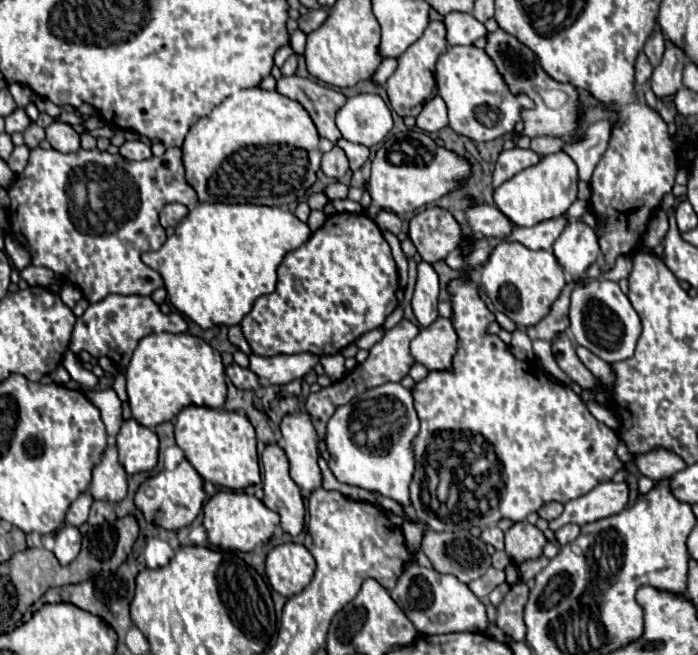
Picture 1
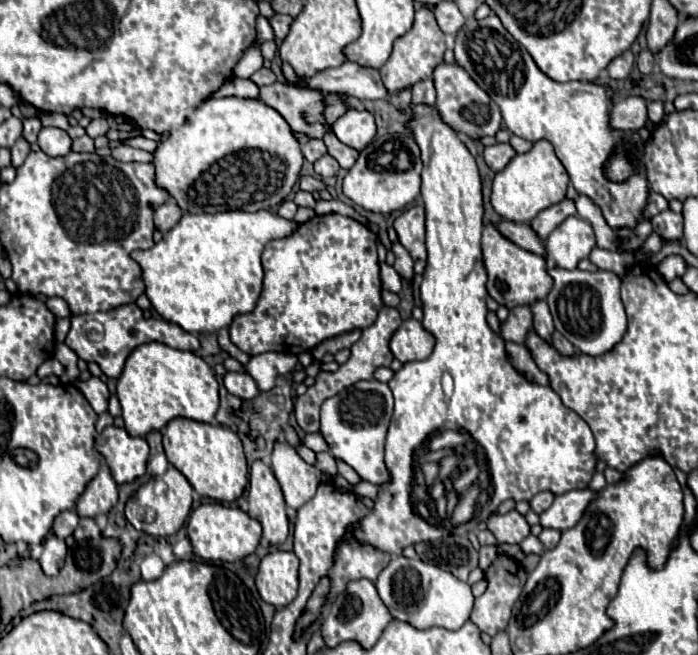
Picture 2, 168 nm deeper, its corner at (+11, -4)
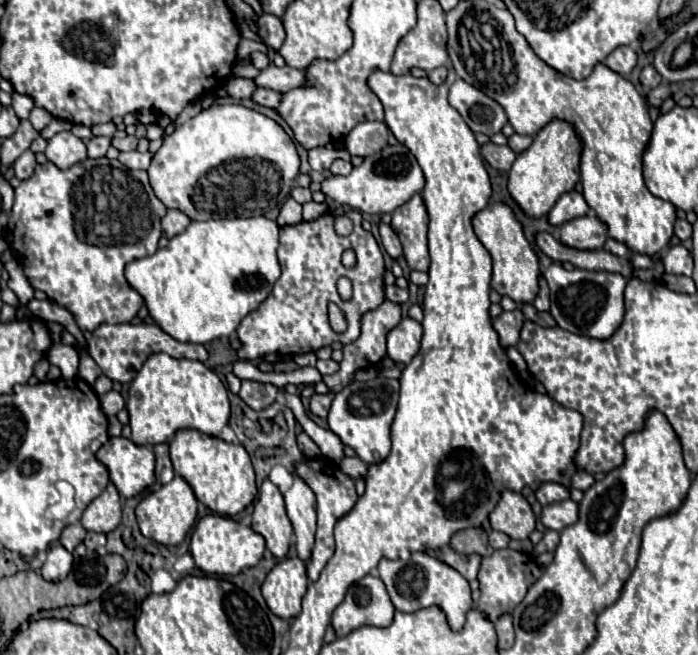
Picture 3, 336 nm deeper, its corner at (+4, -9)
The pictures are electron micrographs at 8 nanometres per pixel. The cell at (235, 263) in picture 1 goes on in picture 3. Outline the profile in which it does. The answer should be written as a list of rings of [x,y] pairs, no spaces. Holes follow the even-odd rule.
[[[266,217],[192,221],[184,233],[170,239],[168,251],[158,249],[154,255],[128,263],[126,279],[130,287],[144,297],[148,313],[156,325],[174,339],[208,343],[228,337],[236,331],[240,321],[270,295],[276,279],[280,277],[280,265],[276,259],[278,231],[278,223]]]

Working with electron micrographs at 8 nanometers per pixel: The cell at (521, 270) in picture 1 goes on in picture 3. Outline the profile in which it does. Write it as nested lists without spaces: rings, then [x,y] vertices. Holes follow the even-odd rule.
[[[488,203],[472,217],[472,225],[476,237],[492,255],[492,289],[496,289],[500,295],[512,297],[516,303],[532,303],[532,299],[536,297],[536,279],[540,275],[540,265],[514,211],[506,203]]]

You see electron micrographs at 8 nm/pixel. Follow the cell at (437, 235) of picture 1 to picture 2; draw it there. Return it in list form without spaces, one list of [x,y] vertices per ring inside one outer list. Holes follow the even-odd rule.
[[[413,206],[395,220],[395,232],[399,242],[407,248],[413,260],[427,260],[425,248],[425,208]]]

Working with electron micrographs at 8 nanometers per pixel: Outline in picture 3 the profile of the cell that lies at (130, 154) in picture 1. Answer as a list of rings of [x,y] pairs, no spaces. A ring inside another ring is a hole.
[[[130,151],[130,153],[120,153],[118,161],[122,165],[126,165],[128,169],[148,169],[152,159],[152,153],[138,153],[138,151]]]

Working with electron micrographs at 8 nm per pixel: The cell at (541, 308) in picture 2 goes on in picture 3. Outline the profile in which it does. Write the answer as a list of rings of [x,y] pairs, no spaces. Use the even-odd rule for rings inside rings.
[[[544,277],[538,279],[538,295],[534,297],[532,303],[538,311],[548,311],[548,285],[546,285]]]

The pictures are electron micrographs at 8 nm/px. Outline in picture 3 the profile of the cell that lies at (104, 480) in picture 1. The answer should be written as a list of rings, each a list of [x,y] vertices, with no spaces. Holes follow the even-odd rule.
[[[110,483],[84,511],[82,515],[82,525],[88,531],[96,533],[110,533],[118,527],[122,517],[122,507],[120,507],[120,495],[116,487]]]

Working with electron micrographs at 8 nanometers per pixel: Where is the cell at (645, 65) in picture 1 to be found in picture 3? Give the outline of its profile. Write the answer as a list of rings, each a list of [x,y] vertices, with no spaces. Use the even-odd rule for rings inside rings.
[[[628,45],[626,47],[618,47],[604,59],[604,63],[612,71],[616,71],[620,75],[628,75],[636,65],[636,51],[632,47],[628,47]]]

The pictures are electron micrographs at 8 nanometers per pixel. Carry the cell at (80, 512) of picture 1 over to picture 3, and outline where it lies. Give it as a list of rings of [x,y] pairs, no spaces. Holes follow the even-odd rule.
[[[80,523],[68,525],[68,527],[64,527],[64,531],[62,531],[62,535],[60,535],[60,543],[62,543],[68,551],[74,551],[74,547],[84,541],[84,535],[86,535],[86,531],[84,531],[84,527],[80,527]]]

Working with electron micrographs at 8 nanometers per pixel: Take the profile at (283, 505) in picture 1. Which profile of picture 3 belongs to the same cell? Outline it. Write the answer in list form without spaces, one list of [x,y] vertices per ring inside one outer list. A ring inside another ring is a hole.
[[[268,479],[262,483],[260,497],[254,505],[252,529],[266,539],[266,547],[274,557],[286,557],[292,537],[292,525],[286,515],[282,493]]]

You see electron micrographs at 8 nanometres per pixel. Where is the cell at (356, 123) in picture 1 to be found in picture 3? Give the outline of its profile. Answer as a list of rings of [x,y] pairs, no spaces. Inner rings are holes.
[[[380,121],[358,123],[346,135],[346,149],[350,155],[360,155],[360,157],[374,155],[376,151],[382,151],[386,145],[388,145],[388,127]],[[372,141],[382,141],[382,143],[372,143]]]

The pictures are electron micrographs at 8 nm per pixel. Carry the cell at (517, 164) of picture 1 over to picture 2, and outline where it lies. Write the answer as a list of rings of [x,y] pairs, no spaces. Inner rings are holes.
[[[495,144],[495,146],[487,146],[485,148],[485,162],[487,166],[497,174],[501,172],[513,158],[515,158],[515,150],[511,148],[511,144]]]

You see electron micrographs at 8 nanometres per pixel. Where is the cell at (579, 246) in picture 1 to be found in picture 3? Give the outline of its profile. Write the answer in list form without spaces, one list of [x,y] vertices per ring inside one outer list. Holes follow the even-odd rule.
[[[582,215],[566,221],[560,227],[560,241],[576,249],[602,249],[608,237],[608,227],[594,215]]]

